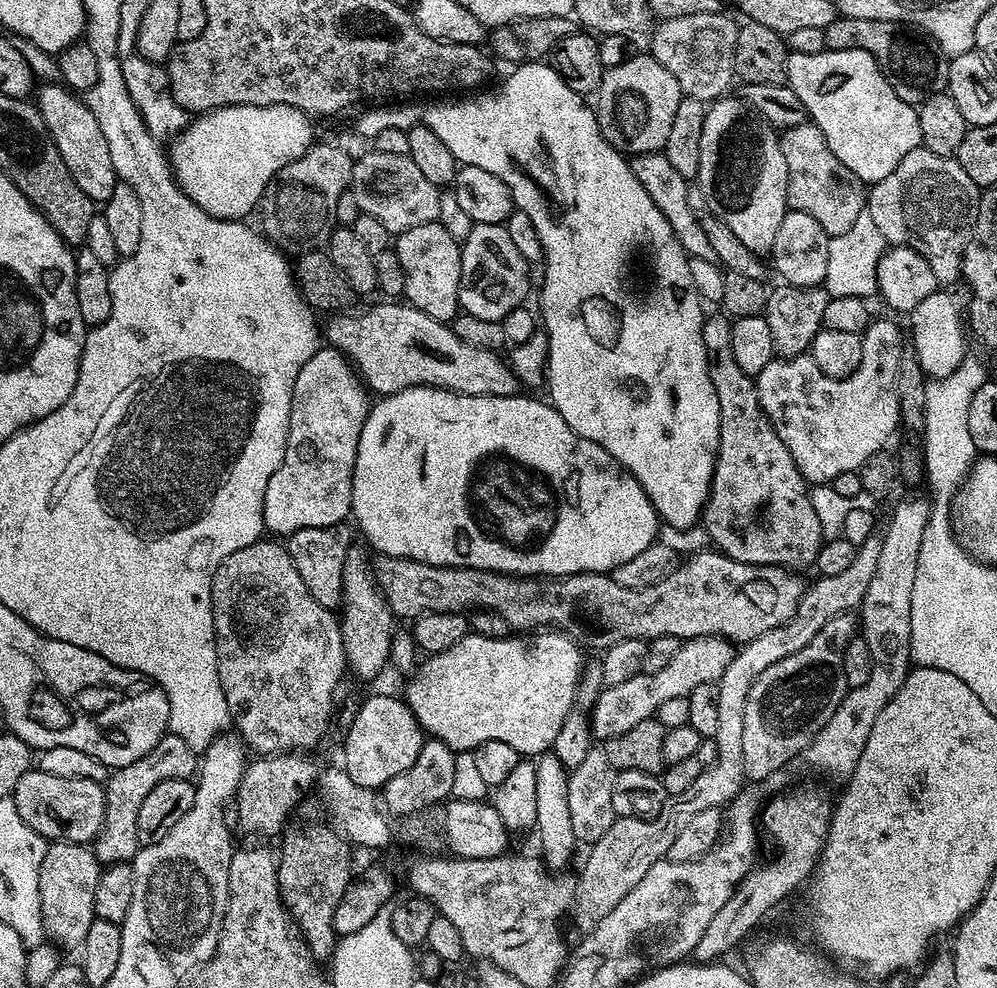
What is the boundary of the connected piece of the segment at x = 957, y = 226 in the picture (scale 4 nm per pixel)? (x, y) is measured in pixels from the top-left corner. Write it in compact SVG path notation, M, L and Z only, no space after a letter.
M926 147L910 150L886 178L871 185L866 196L866 208L875 225L892 246L907 246L922 254L934 270L937 285L950 286L962 276L964 251L980 205L981 189L962 170L959 160L939 157Z

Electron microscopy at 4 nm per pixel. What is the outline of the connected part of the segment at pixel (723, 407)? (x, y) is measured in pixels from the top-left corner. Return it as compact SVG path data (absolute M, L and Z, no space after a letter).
M705 315L702 326L702 342L708 351L708 373L714 394L718 394L720 415L720 441L716 451L716 465L712 471L712 491L708 503L704 505L702 525L719 551L743 564L770 564L788 570L800 570L796 568L804 568L807 564L808 567L815 565L816 555L825 537L818 522L818 514L814 514L811 495L806 488L804 492L804 475L765 416L755 379L747 376L738 362L734 362L730 346L732 320L727 315L719 315Z

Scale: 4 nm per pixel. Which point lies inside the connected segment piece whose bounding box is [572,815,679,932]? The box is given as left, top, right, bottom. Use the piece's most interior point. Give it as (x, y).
(620, 859)

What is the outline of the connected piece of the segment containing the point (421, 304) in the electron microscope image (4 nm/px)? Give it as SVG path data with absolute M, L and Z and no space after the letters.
M438 222L414 226L414 230L399 233L394 240L394 251L404 271L403 299L411 307L422 310L435 320L450 322L461 311L460 306L460 249L461 241L454 239L450 230Z

